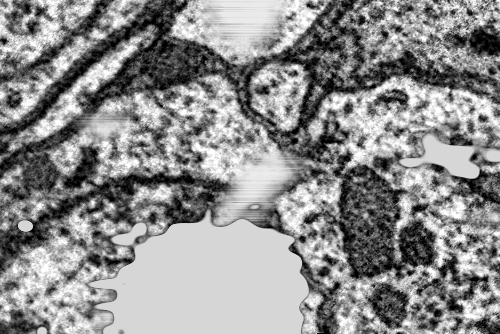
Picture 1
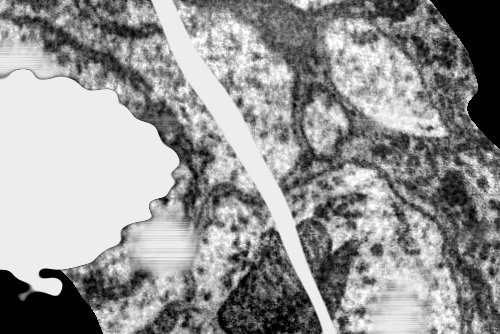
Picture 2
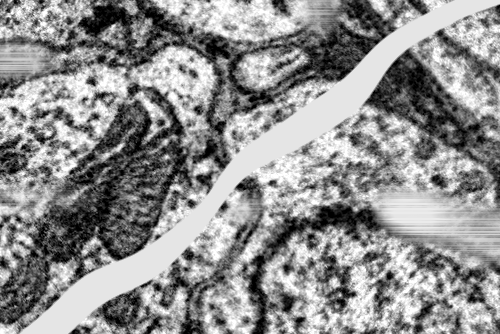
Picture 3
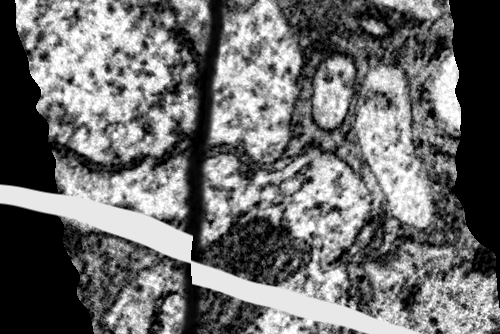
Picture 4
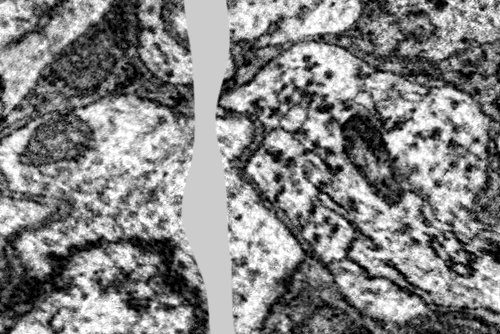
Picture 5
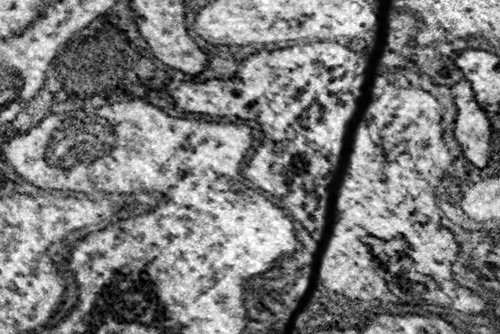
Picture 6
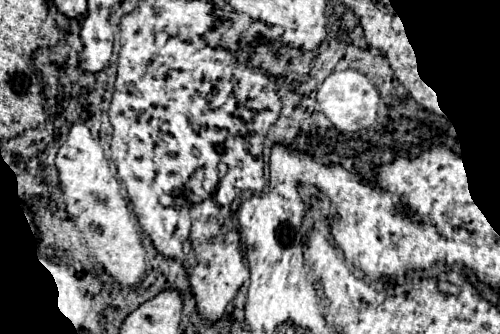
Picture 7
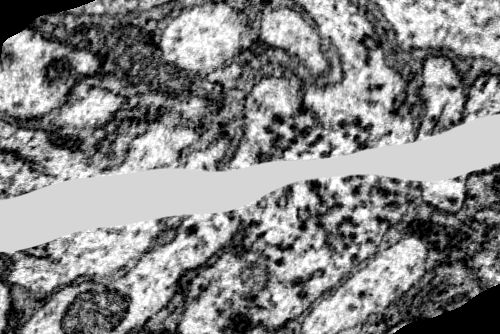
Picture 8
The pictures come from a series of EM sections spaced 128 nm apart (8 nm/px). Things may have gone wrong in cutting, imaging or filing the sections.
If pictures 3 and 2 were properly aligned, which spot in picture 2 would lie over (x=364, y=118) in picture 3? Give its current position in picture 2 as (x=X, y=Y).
(x=248, y=41)

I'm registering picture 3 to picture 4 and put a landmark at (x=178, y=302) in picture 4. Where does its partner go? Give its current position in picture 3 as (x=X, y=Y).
(x=146, y=291)

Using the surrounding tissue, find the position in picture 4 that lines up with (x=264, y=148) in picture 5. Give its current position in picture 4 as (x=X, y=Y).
(x=257, y=161)

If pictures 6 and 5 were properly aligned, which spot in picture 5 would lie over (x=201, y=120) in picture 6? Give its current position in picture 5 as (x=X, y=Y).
(x=179, y=119)

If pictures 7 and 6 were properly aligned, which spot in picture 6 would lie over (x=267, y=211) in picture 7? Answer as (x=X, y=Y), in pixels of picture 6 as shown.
(x=218, y=160)

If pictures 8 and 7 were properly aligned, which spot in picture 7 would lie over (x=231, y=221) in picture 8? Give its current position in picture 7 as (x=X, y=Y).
(x=256, y=206)

